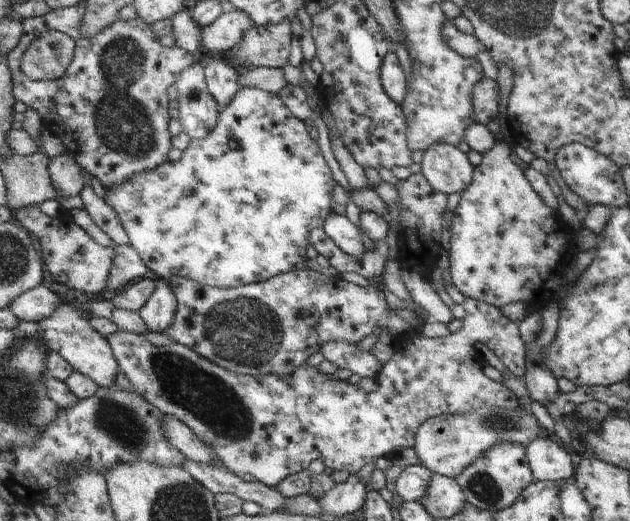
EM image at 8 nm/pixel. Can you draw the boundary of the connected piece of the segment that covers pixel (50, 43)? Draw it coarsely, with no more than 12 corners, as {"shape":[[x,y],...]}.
{"shape":[[46,32],[28,46],[22,72],[56,82],[74,64],[78,42]]}

